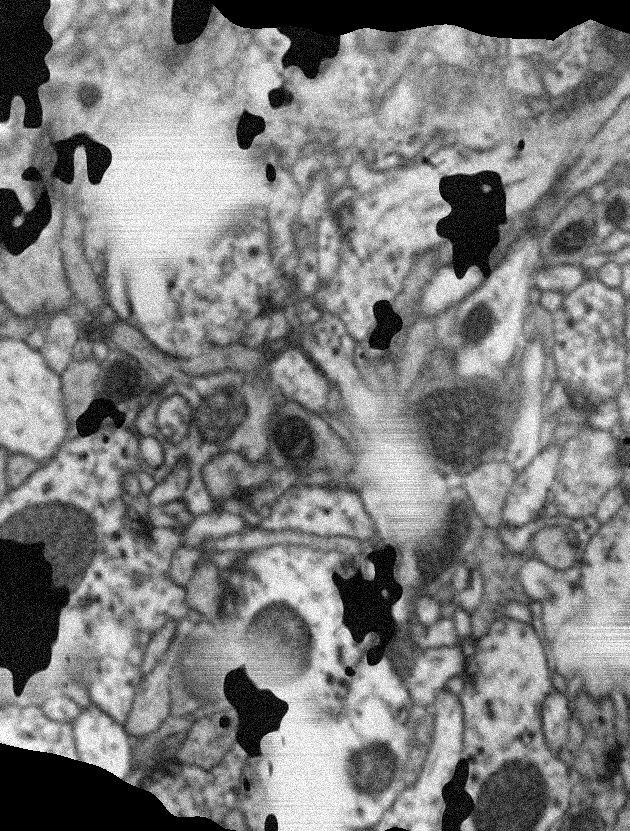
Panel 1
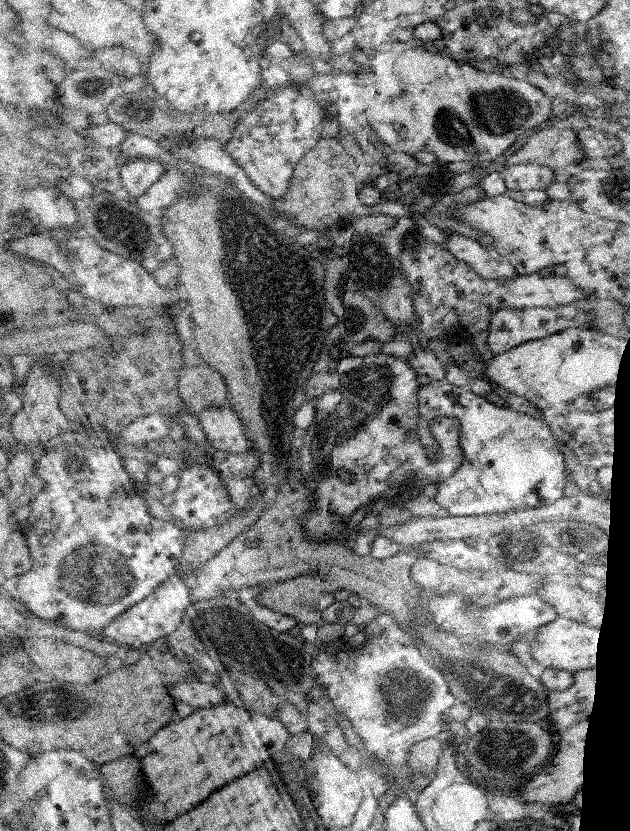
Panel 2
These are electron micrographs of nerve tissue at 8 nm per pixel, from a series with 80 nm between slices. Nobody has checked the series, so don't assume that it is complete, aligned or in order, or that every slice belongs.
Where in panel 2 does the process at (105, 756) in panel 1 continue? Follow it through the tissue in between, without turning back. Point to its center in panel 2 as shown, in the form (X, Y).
(571, 645)

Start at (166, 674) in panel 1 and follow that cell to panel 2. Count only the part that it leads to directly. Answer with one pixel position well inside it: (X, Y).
(577, 603)

